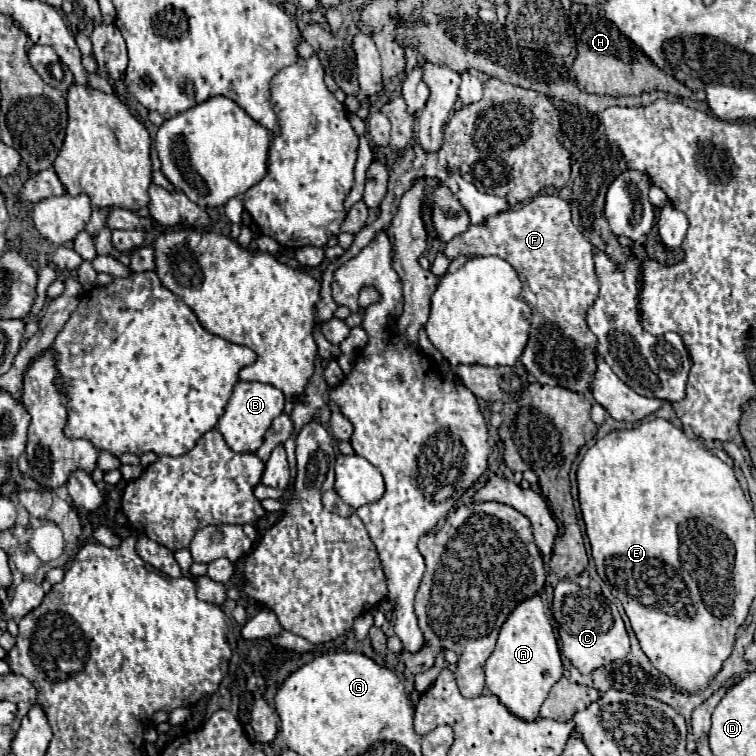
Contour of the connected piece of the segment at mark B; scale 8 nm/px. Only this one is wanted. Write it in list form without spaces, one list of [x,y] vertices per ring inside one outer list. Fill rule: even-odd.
[[[238,382],[232,390],[232,396],[224,408],[222,418],[218,420],[218,432],[224,436],[226,444],[234,452],[256,452],[260,442],[264,440],[264,434],[268,432],[268,426],[276,416],[282,414],[286,404],[286,396],[276,390],[270,384],[262,382]]]

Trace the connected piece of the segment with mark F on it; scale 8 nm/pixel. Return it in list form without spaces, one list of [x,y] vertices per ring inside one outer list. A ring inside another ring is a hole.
[[[540,194],[530,204],[518,210],[510,210],[510,212],[488,218],[484,226],[472,224],[464,234],[456,236],[454,240],[446,244],[444,256],[450,260],[458,256],[466,256],[466,258],[500,256],[508,264],[512,264],[512,268],[520,276],[520,282],[524,284],[522,298],[526,300],[526,304],[532,308],[532,314],[534,314],[530,338],[528,338],[528,344],[524,348],[520,362],[524,364],[528,374],[532,374],[540,384],[562,386],[578,394],[590,394],[592,378],[596,374],[598,350],[596,350],[596,336],[590,332],[586,324],[586,310],[596,300],[600,282],[598,282],[598,274],[594,268],[594,248],[582,236],[582,232],[572,224],[568,200],[560,198],[558,194]]]

